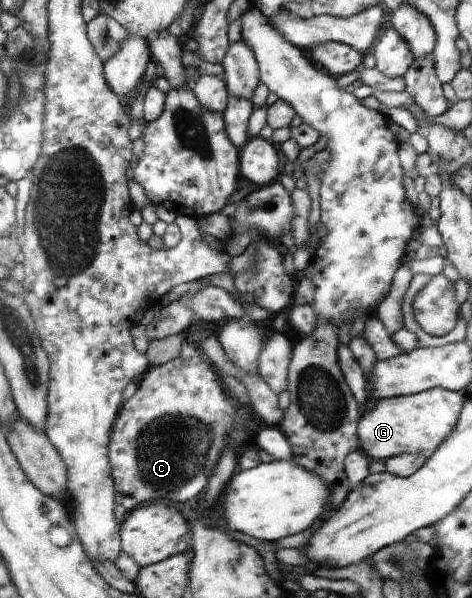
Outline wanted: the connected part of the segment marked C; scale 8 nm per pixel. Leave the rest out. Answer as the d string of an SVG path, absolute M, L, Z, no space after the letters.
M205 355L190 359L180 357L158 366L150 366L138 381L134 395L121 404L110 433L109 460L116 493L130 495L140 503L146 501L182 502L205 491L208 477L220 459L222 449L228 443L238 443L240 448L247 444L244 423L257 420L251 405L240 403L218 382L218 373L211 367Z

